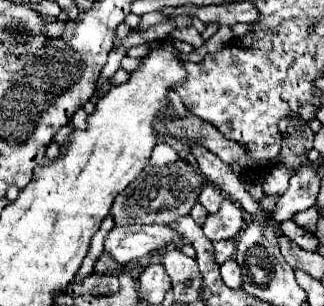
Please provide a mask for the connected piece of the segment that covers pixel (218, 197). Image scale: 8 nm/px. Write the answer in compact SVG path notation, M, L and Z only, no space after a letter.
M206 185L204 189L202 189L202 193L200 193L200 197L198 197L198 201L208 209L208 213L216 213L218 209L220 209L220 205L222 205L222 201L224 201L224 195L216 189L216 187L212 187L212 185Z

